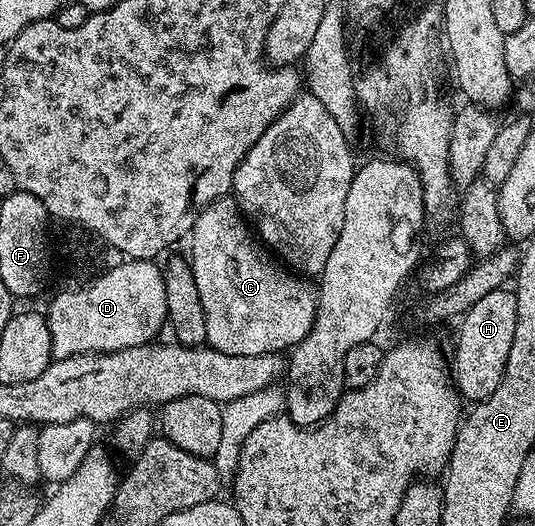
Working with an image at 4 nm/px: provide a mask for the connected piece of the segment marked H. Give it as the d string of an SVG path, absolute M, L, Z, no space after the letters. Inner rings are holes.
M501 288L482 296L474 308L459 319L460 335L456 338L456 355L450 358L450 378L461 399L475 404L484 401L498 388L502 372L506 368L506 356L510 356L510 344L514 340L514 320L518 312L516 295L511 289Z

